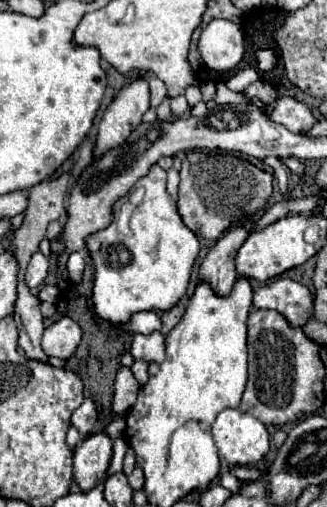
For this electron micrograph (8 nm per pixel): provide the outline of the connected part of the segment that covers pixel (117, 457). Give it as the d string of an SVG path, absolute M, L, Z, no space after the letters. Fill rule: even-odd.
M120 437L113 440L113 455L111 459L111 467L109 467L109 473L115 473L115 471L122 471L123 461L128 449L127 441Z

